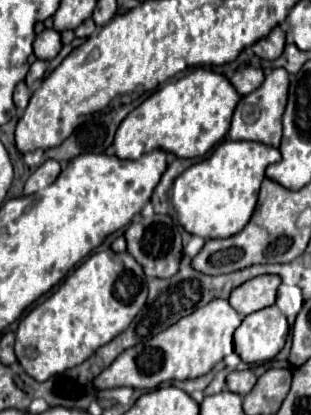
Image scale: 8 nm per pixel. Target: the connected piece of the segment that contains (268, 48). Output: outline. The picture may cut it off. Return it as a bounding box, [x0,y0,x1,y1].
[250,26,286,60]

